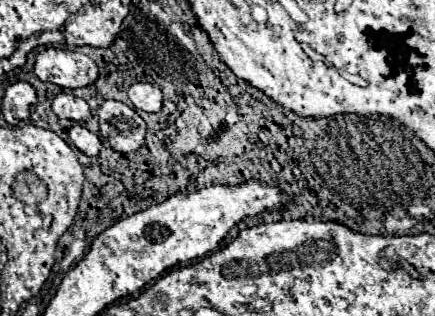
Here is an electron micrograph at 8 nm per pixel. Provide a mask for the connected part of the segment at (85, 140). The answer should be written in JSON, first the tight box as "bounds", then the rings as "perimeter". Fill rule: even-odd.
{"bounds":[68,125,102,155],"perimeter":[[[72,125],[70,131],[68,131],[72,143],[84,153],[84,155],[98,155],[100,149],[102,149],[102,141],[98,135],[94,135],[92,131],[88,131],[86,127],[82,125]]]}

